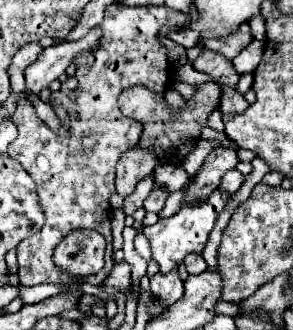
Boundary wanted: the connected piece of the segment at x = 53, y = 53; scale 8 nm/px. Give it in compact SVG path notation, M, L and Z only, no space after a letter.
M100 26L76 42L58 42L44 48L38 60L26 68L26 94L38 96L44 88L48 88L54 80L58 80L60 74L64 74L64 70L72 64L72 58L78 52L96 46L98 38Z

